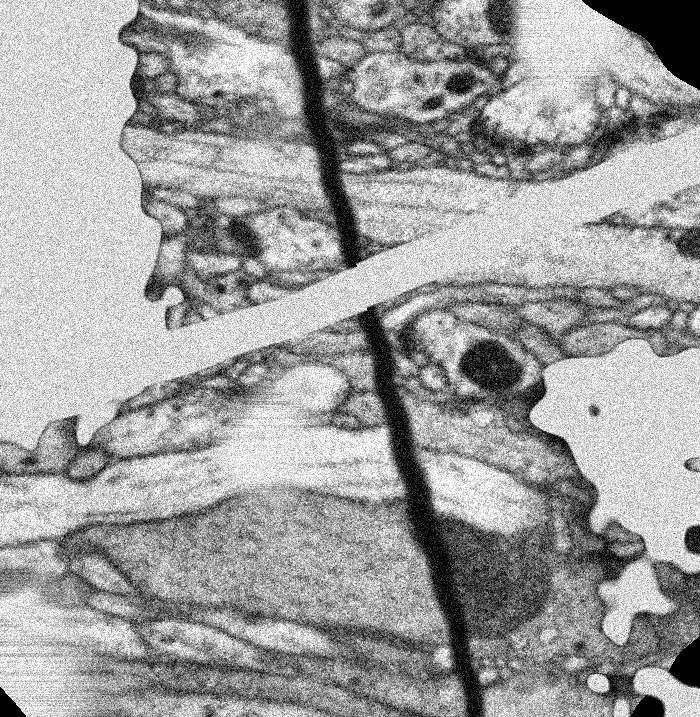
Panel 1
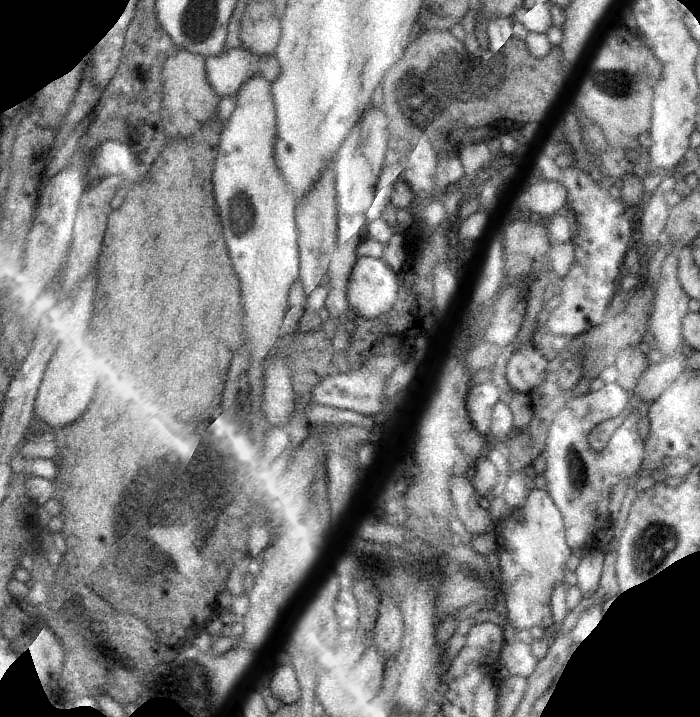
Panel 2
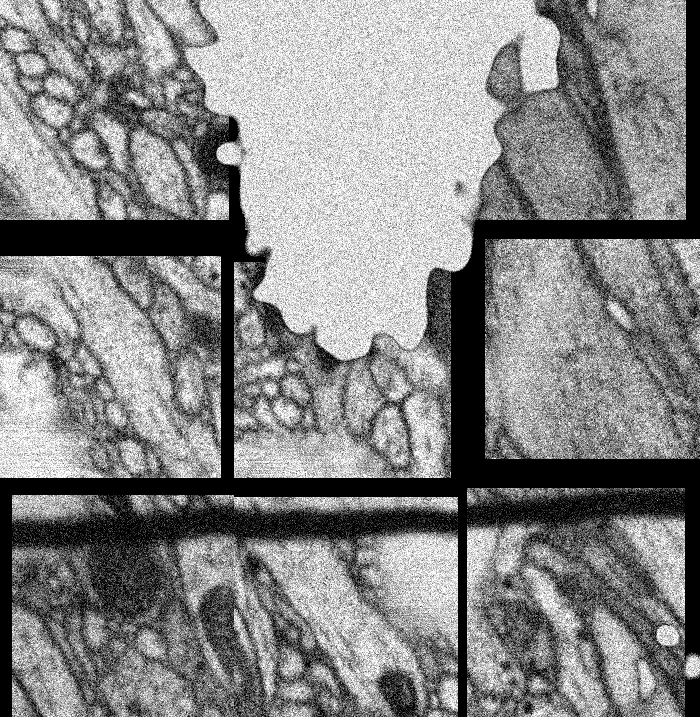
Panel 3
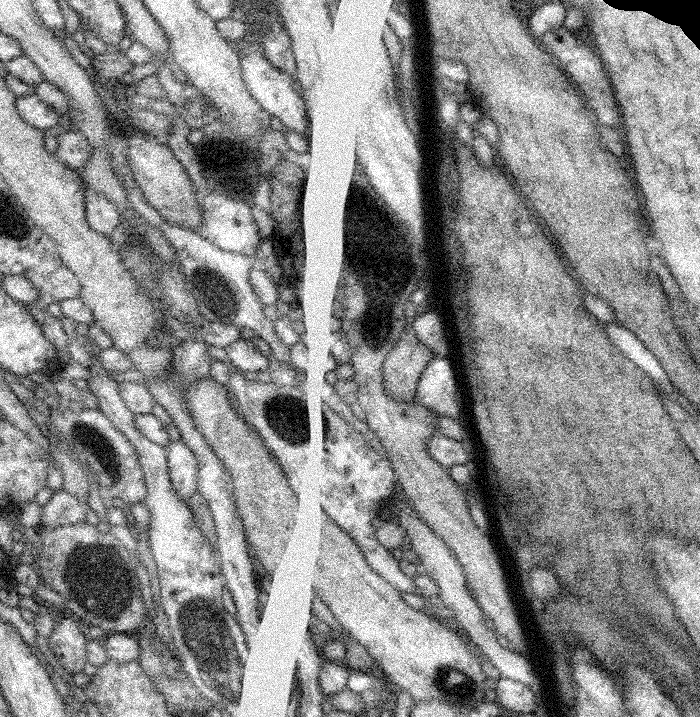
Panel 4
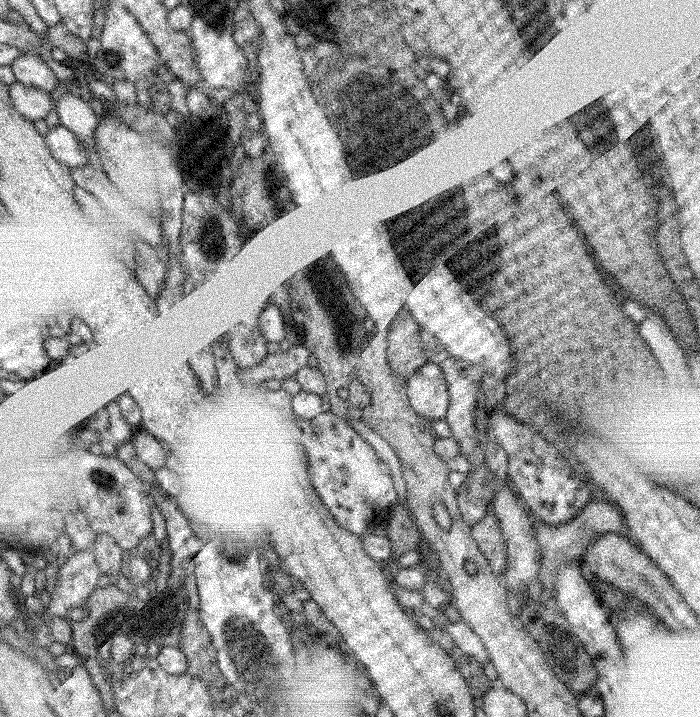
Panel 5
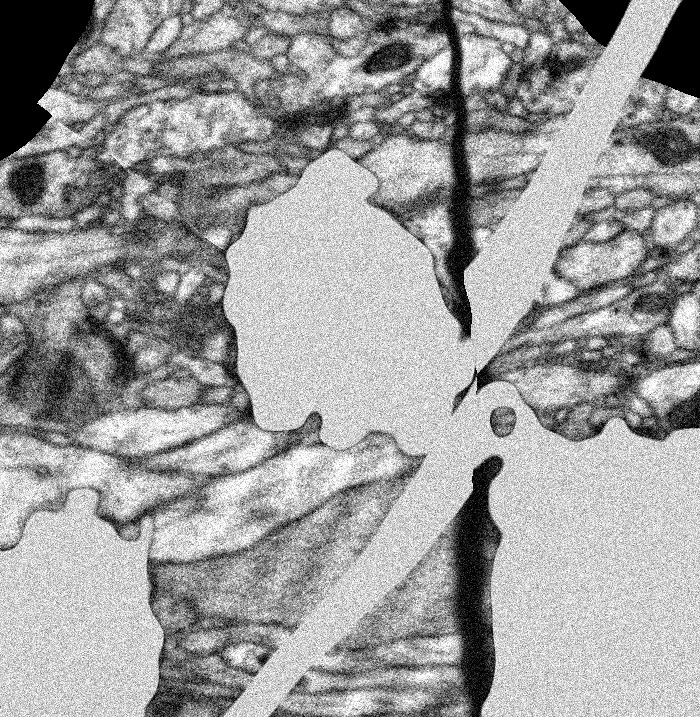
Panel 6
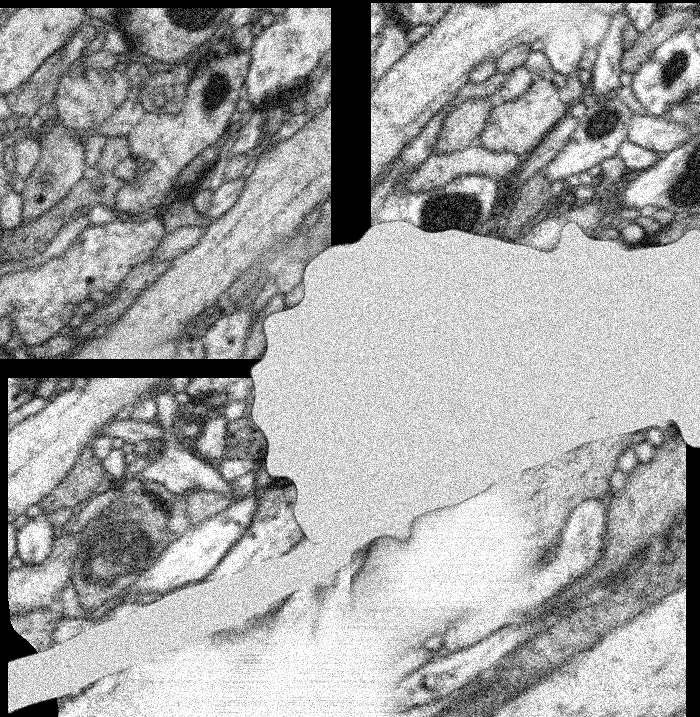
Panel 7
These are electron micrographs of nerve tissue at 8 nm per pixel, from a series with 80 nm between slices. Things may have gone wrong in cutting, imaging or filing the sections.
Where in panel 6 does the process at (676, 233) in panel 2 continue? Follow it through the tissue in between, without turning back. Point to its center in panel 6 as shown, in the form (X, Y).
(99, 57)

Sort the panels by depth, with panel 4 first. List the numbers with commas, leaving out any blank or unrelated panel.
4, 3, 5, 1, 7, 6, 2

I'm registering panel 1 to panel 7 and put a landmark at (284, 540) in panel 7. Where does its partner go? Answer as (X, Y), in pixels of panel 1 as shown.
(189, 435)

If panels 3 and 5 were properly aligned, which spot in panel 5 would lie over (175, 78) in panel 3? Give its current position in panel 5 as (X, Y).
(142, 68)

